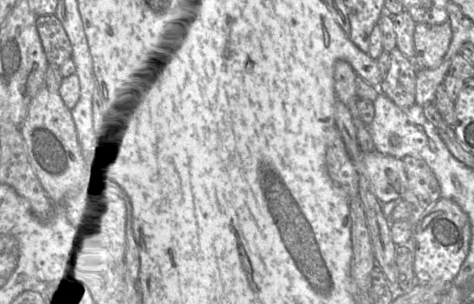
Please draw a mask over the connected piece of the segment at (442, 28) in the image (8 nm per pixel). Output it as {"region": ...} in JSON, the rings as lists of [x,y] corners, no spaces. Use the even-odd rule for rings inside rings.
{"region":[[[450,22],[439,25],[416,23],[414,32],[415,64],[433,69],[444,60],[452,41]]]}

